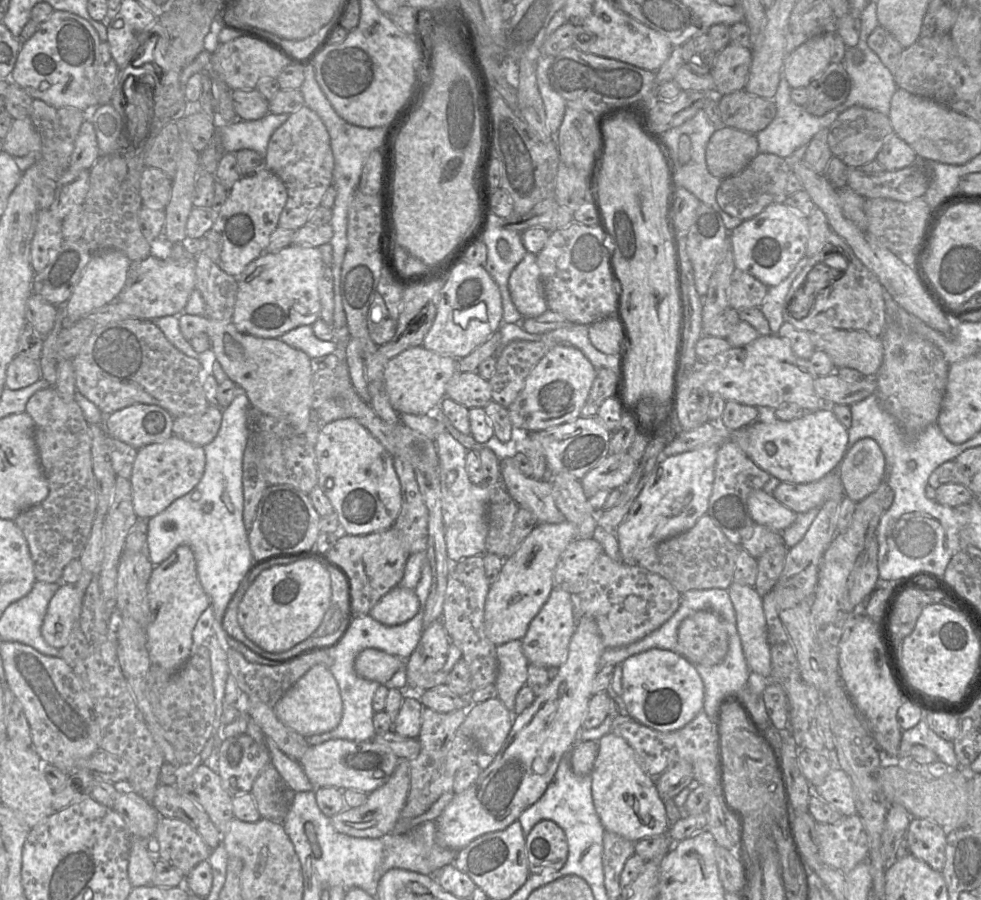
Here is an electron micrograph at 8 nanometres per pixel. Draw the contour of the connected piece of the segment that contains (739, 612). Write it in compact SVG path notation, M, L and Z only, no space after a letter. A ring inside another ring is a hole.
M735 582L728 592L747 665L750 670L770 678L772 662L762 596L754 587Z

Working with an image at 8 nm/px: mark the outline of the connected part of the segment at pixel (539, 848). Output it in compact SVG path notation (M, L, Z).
M541 820L525 839L528 869L532 874L551 873L562 868L568 857L564 831L551 820Z

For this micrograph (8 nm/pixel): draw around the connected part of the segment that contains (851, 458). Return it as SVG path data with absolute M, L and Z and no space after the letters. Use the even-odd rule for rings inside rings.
M870 437L858 440L838 465L845 495L860 502L886 481L886 460L879 444Z

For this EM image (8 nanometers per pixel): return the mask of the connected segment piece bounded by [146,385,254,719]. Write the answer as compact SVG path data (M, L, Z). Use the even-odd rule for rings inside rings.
M237 385L233 401L222 409L222 422L216 437L204 446L206 465L199 483L186 495L176 499L164 511L147 520L148 535L146 546L149 560L156 566L165 561L177 547L186 545L193 552L196 571L202 588L211 600L215 621L213 634L204 641L210 652L210 665L214 689L215 719L220 719L223 710L223 698L225 686L229 675L226 646L223 644L224 633L221 628L226 608L237 591L244 573L249 564L254 560L248 542L248 531L243 523L243 486L242 486L242 462L247 438L247 409L250 401L244 388ZM206 505L212 505L210 512L204 510Z

